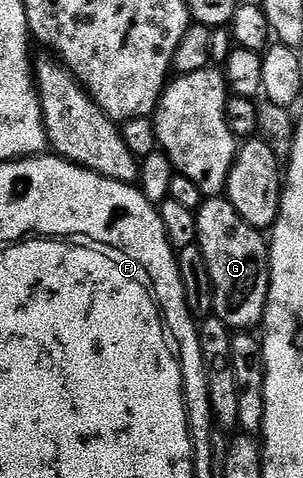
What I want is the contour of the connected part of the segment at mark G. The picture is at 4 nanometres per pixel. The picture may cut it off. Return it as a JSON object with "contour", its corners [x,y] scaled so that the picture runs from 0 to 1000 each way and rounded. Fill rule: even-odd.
{"contour":[[[683,414],[644,446],[650,519],[670,525],[683,577],[710,609],[706,659],[766,690],[828,690],[868,667],[894,596],[888,502],[762,429],[746,414]]]}

